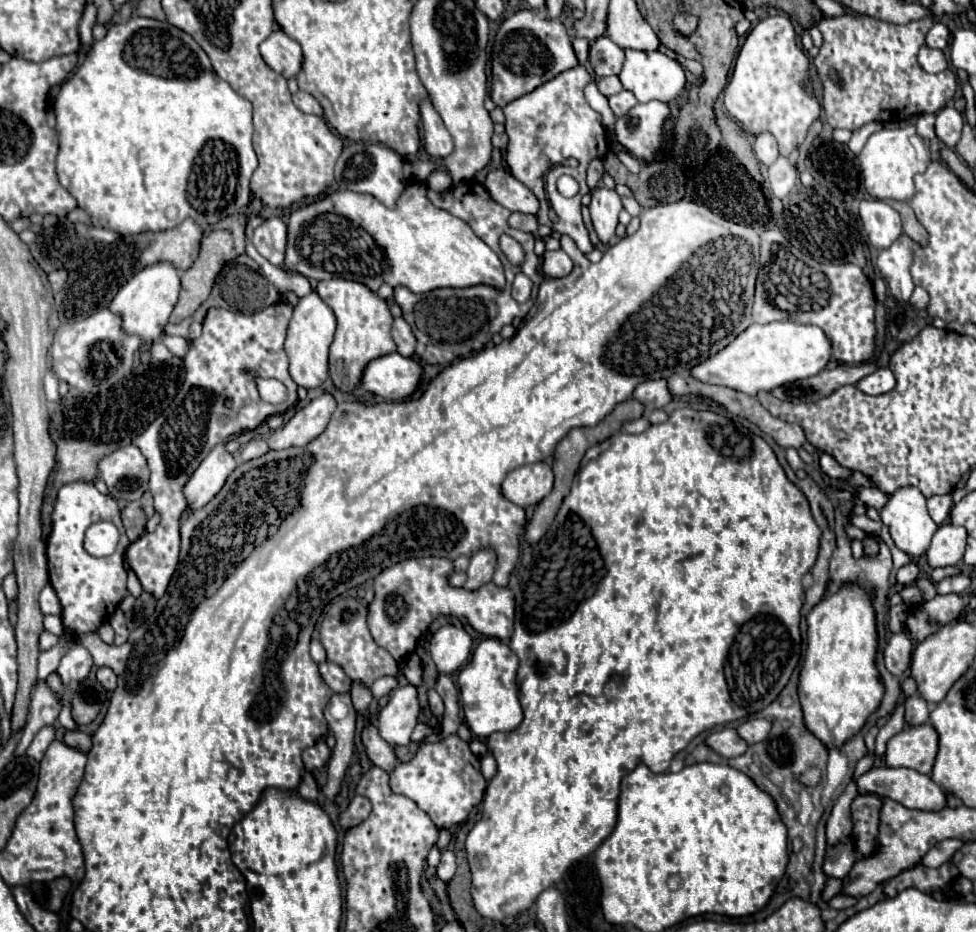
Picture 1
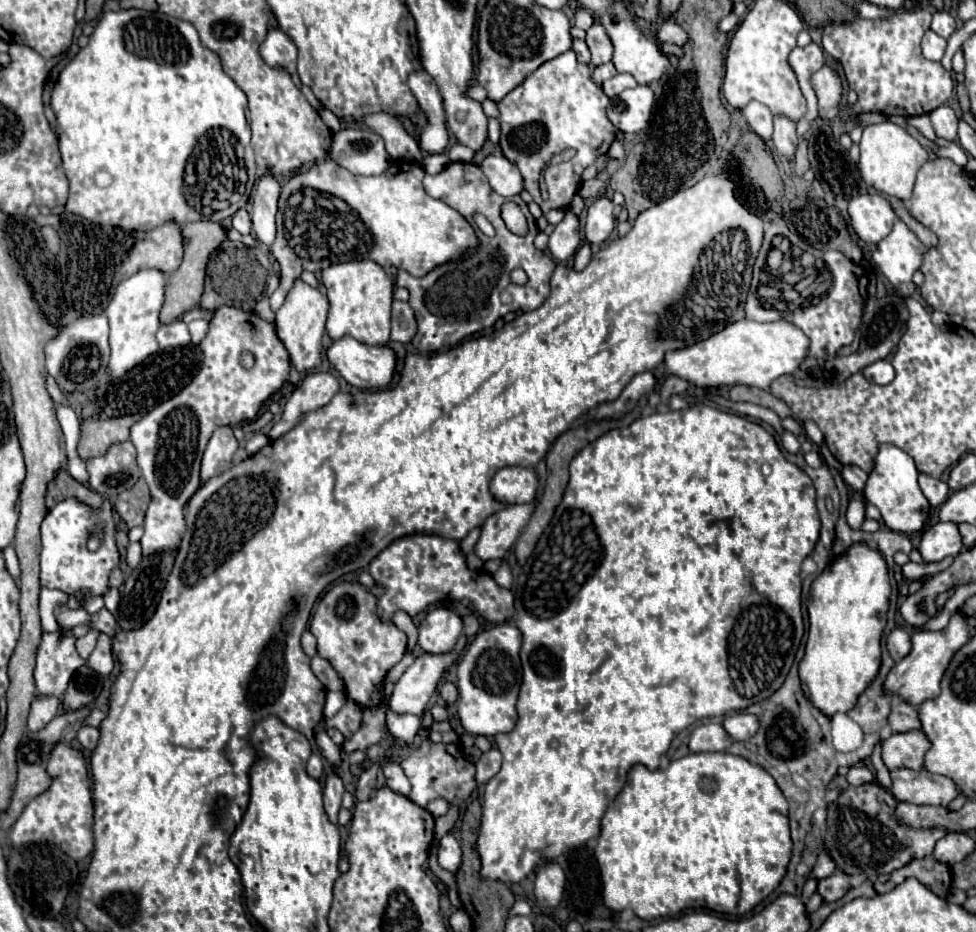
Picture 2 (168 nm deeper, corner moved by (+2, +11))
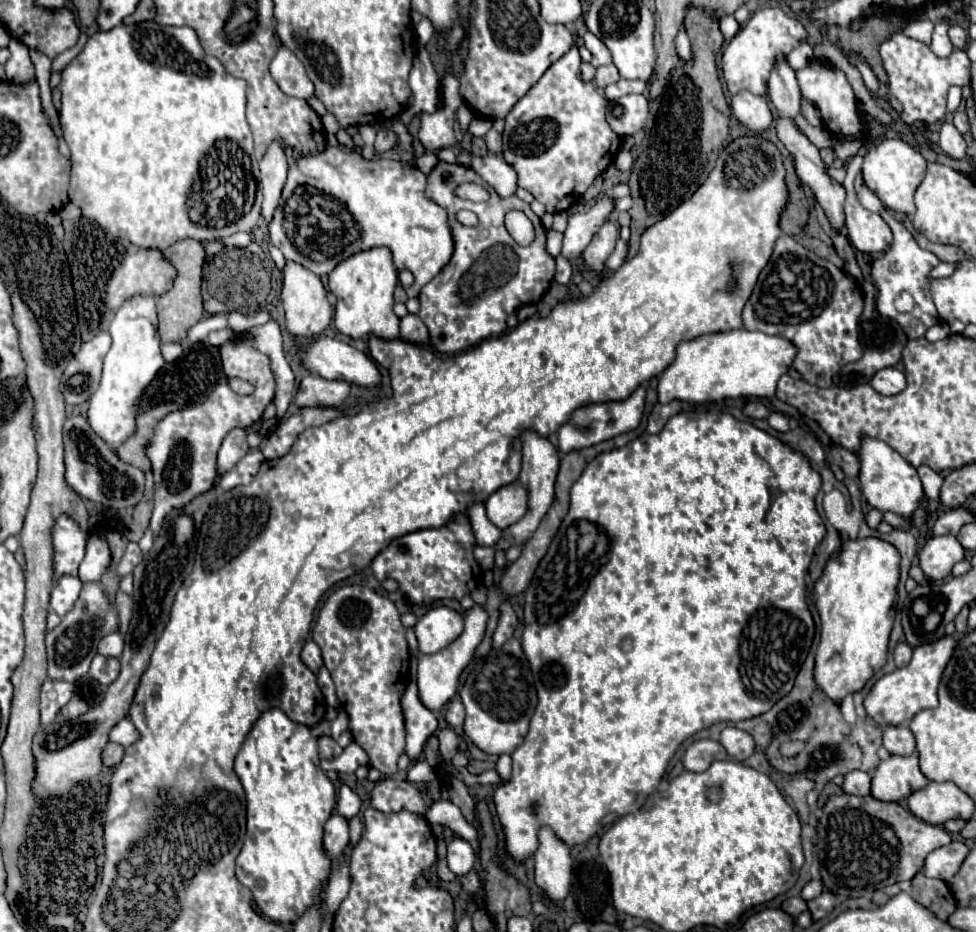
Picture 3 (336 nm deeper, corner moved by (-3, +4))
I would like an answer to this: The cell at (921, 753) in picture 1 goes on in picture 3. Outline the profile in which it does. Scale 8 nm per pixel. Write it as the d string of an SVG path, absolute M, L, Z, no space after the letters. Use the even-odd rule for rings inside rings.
M892 755L878 765L872 777L872 797L882 801L902 801L912 791L926 785L928 779L918 767L918 755Z

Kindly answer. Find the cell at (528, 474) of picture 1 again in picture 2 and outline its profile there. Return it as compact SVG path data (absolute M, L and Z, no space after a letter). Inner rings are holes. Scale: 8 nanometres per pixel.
M507 466L501 468L491 480L491 494L495 500L513 506L533 502L537 496L537 474L533 468Z

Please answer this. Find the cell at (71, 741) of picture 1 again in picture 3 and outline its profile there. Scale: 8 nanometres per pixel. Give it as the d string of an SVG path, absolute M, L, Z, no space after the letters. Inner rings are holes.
M108 743L108 745L104 747L104 751L102 751L102 763L104 763L106 767L114 767L114 765L122 759L122 755L124 755L124 747L122 747L122 745L118 745L118 743Z

